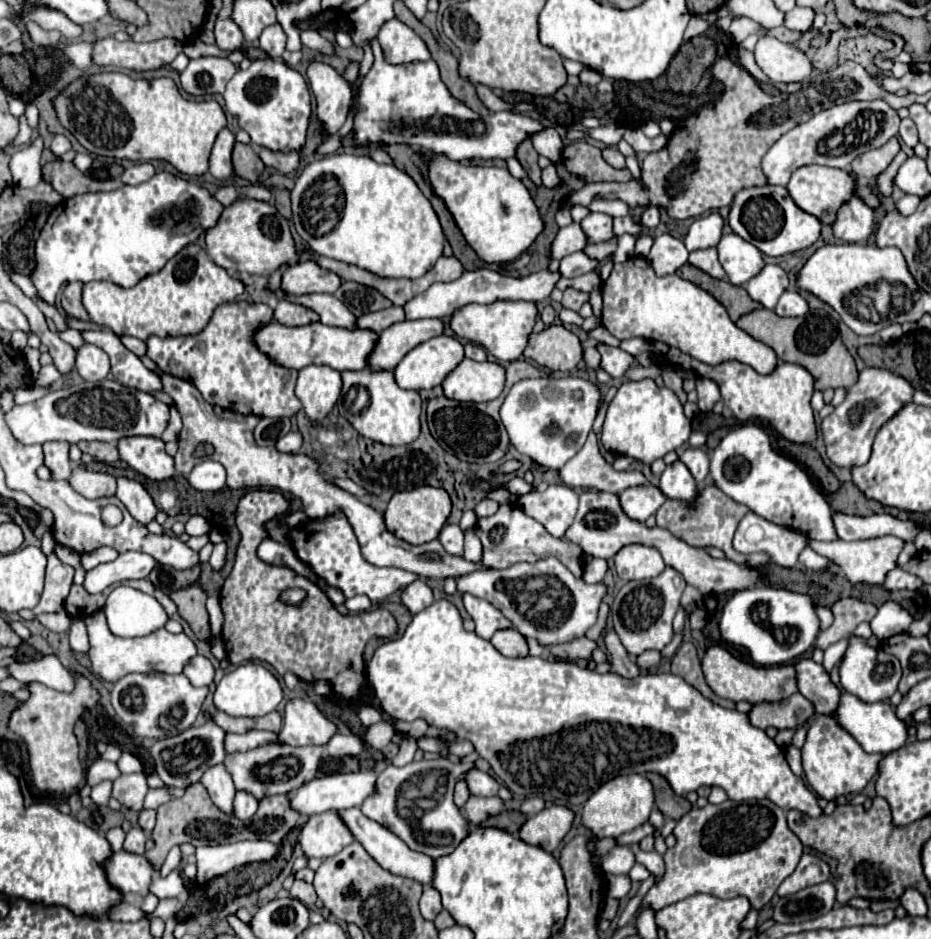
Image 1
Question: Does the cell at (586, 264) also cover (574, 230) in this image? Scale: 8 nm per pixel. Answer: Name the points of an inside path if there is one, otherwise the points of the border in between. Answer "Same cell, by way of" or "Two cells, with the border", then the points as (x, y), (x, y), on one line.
Two cells, with the border (560, 260), (563, 259), (563, 257), (568, 257), (569, 255), (572, 255), (573, 253), (584, 251)

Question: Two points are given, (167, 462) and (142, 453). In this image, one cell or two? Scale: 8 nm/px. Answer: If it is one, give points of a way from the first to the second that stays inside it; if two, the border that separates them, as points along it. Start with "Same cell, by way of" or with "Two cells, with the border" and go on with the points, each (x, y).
Same cell, by way of (153, 465)

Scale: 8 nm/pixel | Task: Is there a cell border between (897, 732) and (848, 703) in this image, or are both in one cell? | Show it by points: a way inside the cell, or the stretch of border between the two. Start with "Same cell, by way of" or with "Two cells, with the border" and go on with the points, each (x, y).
Same cell, by way of (869, 717)

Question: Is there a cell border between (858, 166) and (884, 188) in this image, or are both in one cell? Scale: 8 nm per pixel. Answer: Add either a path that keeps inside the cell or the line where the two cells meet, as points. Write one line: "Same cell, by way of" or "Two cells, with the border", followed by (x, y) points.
Two cells, with the border (874, 182), (881, 173), (885, 172), (885, 169), (889, 168), (889, 165), (893, 162), (893, 159), (895, 159), (897, 153), (899, 153), (900, 150)

